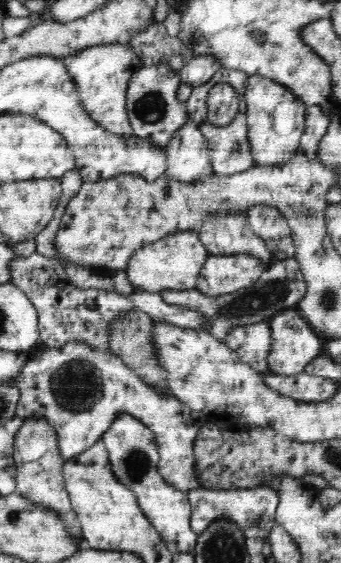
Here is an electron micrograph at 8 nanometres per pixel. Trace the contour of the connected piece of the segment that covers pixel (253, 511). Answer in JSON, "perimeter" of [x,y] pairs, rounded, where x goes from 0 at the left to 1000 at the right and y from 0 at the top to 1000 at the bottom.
{"perimeter":[[[587,865],[548,872],[545,877],[563,906],[557,934],[569,945],[587,950],[607,941],[622,927],[663,922],[704,938],[718,957],[780,957],[789,954],[798,936],[806,933],[809,906],[824,888],[818,874],[786,865],[645,872]]]}

